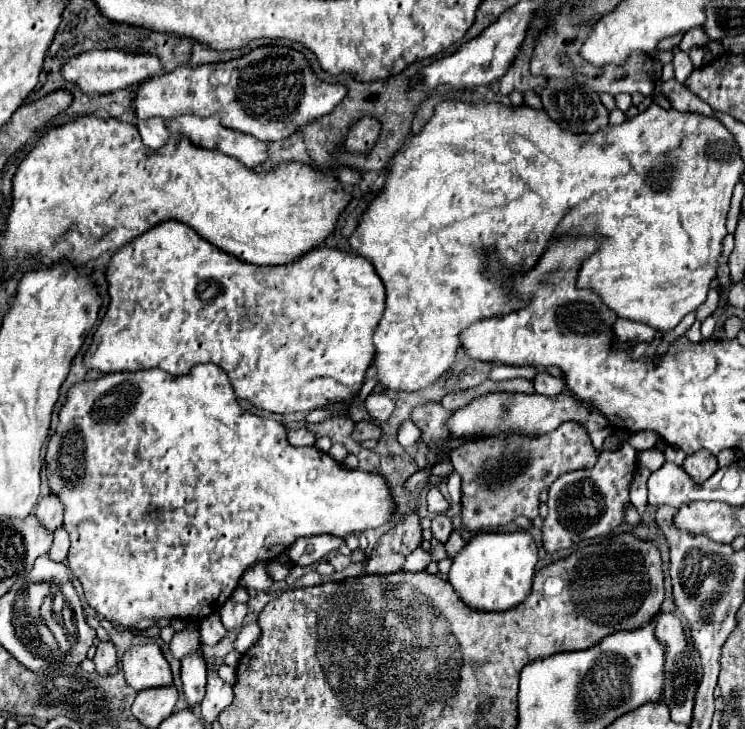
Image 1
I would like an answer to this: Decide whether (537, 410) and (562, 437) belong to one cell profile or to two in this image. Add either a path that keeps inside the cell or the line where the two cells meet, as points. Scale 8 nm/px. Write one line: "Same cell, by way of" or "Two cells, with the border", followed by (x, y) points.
Two cells, with the border (505, 438), (537, 439), (545, 434), (549, 434), (549, 432), (553, 432), (561, 424), (579, 423), (587, 430), (595, 450), (599, 453)

